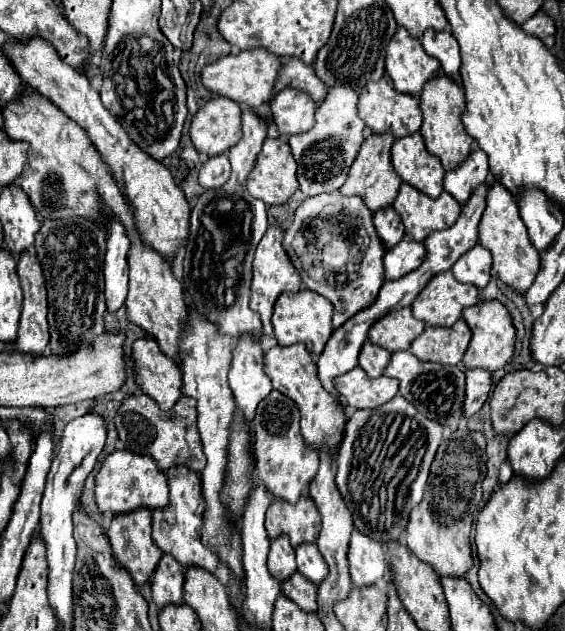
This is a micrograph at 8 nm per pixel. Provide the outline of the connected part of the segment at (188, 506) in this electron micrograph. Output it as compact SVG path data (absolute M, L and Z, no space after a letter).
M172 467L166 471L166 479L170 485L170 503L160 511L152 511L152 541L162 551L172 555L182 567L200 567L208 573L216 571L218 555L202 545L202 517L206 509L206 501L202 497L200 477L184 467Z

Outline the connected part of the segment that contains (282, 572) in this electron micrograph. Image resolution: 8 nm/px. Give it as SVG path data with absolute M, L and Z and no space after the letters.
M280 537L270 543L270 553L268 553L268 571L274 579L280 583L286 581L294 571L296 571L296 561L294 561L294 547L288 543L288 539Z

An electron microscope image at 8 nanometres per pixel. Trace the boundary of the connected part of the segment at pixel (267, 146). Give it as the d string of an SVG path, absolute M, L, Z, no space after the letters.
M266 139L256 159L252 175L248 175L248 193L266 205L282 205L298 189L296 161L292 149L282 139Z

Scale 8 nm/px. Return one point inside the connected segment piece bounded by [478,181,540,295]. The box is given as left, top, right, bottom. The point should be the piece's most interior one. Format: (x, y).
(502, 232)

